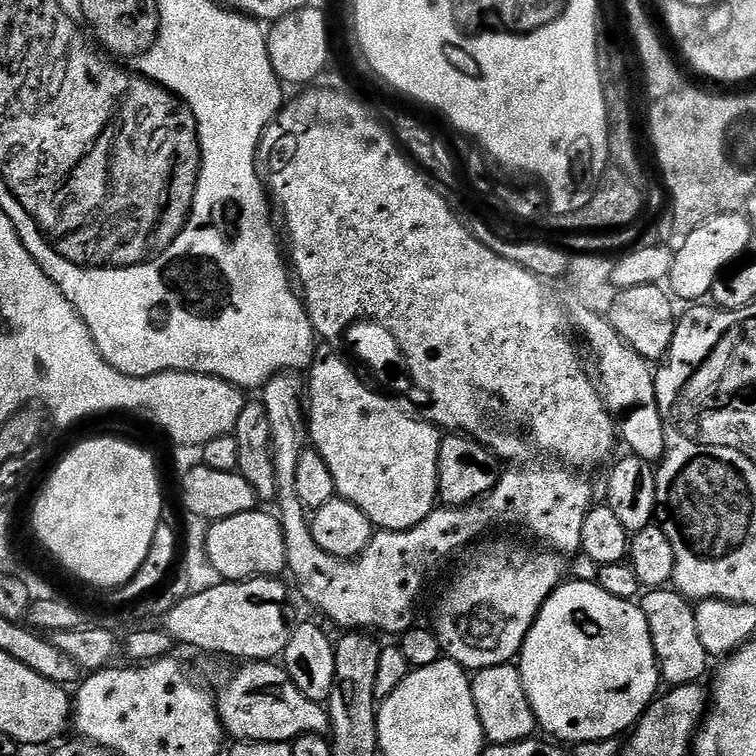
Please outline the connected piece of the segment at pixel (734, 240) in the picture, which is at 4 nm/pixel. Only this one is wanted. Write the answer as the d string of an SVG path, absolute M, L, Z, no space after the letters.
M739 211L727 212L721 216L710 218L706 222L702 222L694 231L687 233L681 239L684 241L681 242L680 249L678 247L675 249L670 274L666 281L671 295L677 301L703 301L700 299L703 296L705 299L711 293L714 282L725 269L735 265L741 259L739 256L747 250L748 239L751 238L752 232L754 232L754 228L749 224L747 215L743 211Z

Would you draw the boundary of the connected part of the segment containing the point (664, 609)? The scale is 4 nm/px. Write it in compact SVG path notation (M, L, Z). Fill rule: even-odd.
M671 587L654 588L645 591L638 600L650 626L650 638L654 642L656 662L660 665L660 679L665 685L695 684L703 681L708 668L708 651L698 639L698 625L694 622L696 613L693 601Z

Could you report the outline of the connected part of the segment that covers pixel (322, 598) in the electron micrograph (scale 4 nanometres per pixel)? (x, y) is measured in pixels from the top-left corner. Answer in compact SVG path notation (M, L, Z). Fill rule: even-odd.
M285 370L263 385L262 403L272 435L272 461L276 467L275 511L286 542L287 571L296 579L296 588L312 608L329 616L344 630L372 630L403 634L413 627L416 603L435 564L455 552L463 553L491 528L517 524L537 536L551 551L561 554L581 551L582 522L594 506L592 484L587 475L556 462L532 462L501 471L500 481L485 496L468 504L440 506L421 524L405 532L377 531L359 556L348 559L332 556L312 537L309 509L294 490L294 470L298 454L309 443L306 431L306 380L303 375Z

